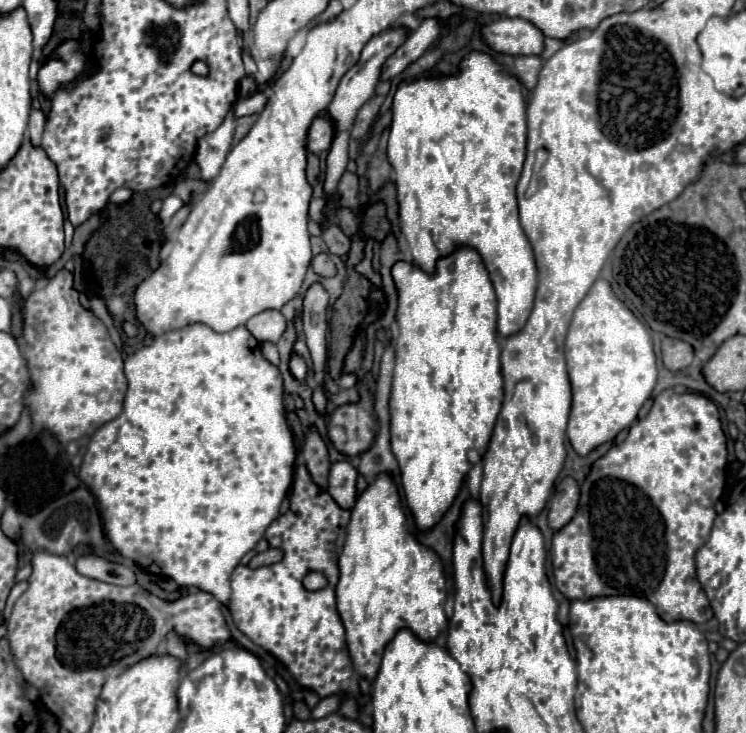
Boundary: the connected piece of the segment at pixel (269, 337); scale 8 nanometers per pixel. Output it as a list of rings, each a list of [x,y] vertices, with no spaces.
[[[261,311],[247,321],[247,329],[253,333],[257,341],[277,343],[287,327],[285,317],[279,311]]]

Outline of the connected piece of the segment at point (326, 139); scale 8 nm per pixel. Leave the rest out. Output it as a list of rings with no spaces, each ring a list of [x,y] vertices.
[[[327,117],[313,119],[307,135],[307,151],[321,153],[331,147],[333,141],[333,123]]]

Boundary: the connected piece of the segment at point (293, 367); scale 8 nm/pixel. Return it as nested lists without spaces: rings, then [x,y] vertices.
[[[295,351],[291,353],[291,359],[289,359],[289,371],[297,381],[307,381],[307,365],[305,365],[303,357],[297,355]]]

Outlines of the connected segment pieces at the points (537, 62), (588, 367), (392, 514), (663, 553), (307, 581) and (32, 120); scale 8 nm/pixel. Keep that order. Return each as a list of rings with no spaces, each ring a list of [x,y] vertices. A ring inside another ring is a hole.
[[[535,55],[531,57],[515,57],[515,73],[519,77],[519,81],[527,87],[527,89],[533,89],[537,85],[537,75],[541,71],[541,65],[543,61]]]
[[[597,279],[587,297],[577,305],[565,339],[565,359],[573,387],[573,407],[569,415],[567,437],[579,455],[587,455],[597,445],[615,439],[619,431],[623,431],[637,419],[641,405],[647,401],[657,381],[657,365],[651,335],[647,333],[643,323],[633,315],[633,311],[613,293],[609,281]]]
[[[379,473],[357,497],[351,509],[347,541],[339,555],[339,569],[337,609],[345,625],[355,671],[361,677],[377,675],[383,649],[399,627],[411,627],[423,641],[433,641],[447,627],[443,563],[433,549],[413,537],[397,485],[387,473]]]
[[[667,389],[663,393],[659,393],[653,401],[651,411],[647,413],[645,419],[637,421],[631,429],[629,435],[623,443],[613,445],[603,457],[599,457],[587,479],[581,485],[581,507],[577,509],[575,517],[561,527],[555,535],[553,535],[553,543],[551,543],[551,563],[553,563],[553,575],[555,575],[555,585],[557,589],[567,597],[567,599],[591,599],[591,597],[601,597],[601,595],[643,595],[645,599],[649,599],[657,613],[661,615],[663,621],[693,621],[697,625],[707,623],[713,617],[713,609],[709,605],[709,599],[705,595],[705,591],[701,589],[699,581],[697,581],[697,569],[695,569],[695,553],[697,549],[701,549],[707,539],[709,539],[709,531],[713,527],[713,521],[717,517],[715,513],[715,501],[721,497],[723,493],[723,481],[725,481],[725,465],[727,465],[727,447],[725,447],[725,435],[721,429],[721,421],[719,421],[719,411],[715,407],[715,403],[703,395],[695,395],[695,393],[683,393],[677,395],[673,389]]]
[[[309,573],[309,575],[303,579],[303,585],[305,585],[307,591],[319,591],[321,587],[327,585],[327,579],[325,579],[325,575],[321,575],[321,573]]]
[[[31,111],[29,117],[29,139],[33,143],[33,147],[41,145],[41,135],[43,135],[43,127],[45,127],[45,115],[41,111]]]

